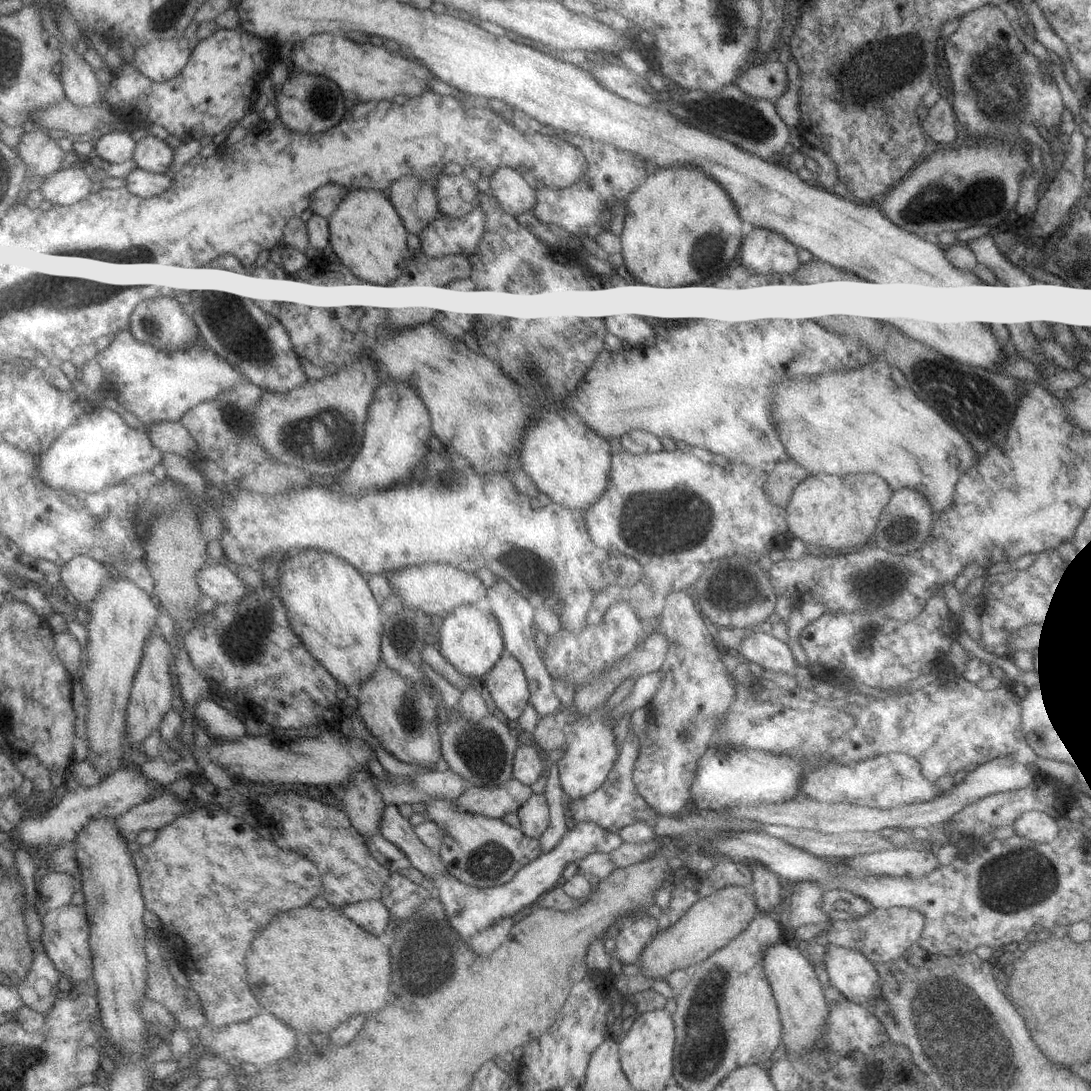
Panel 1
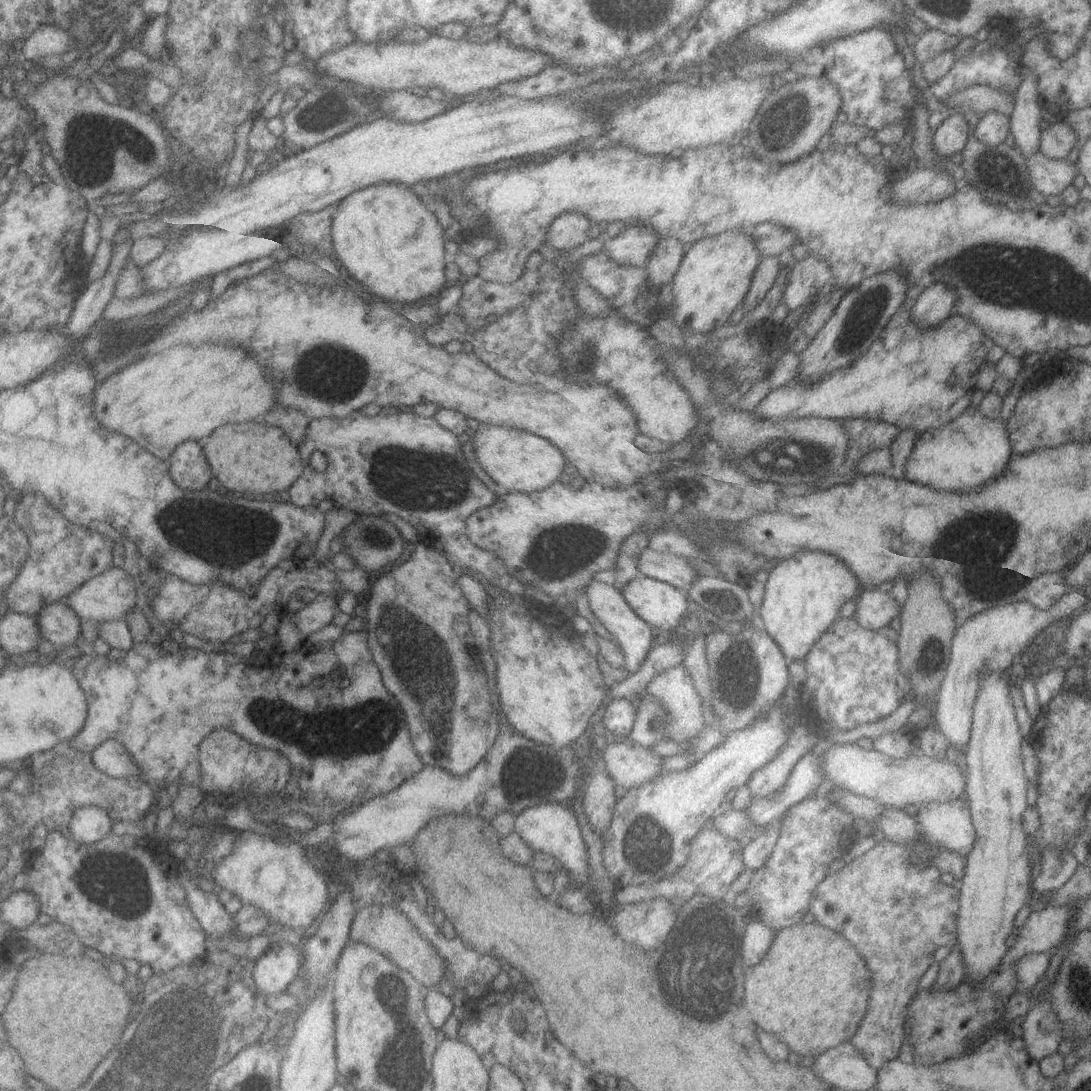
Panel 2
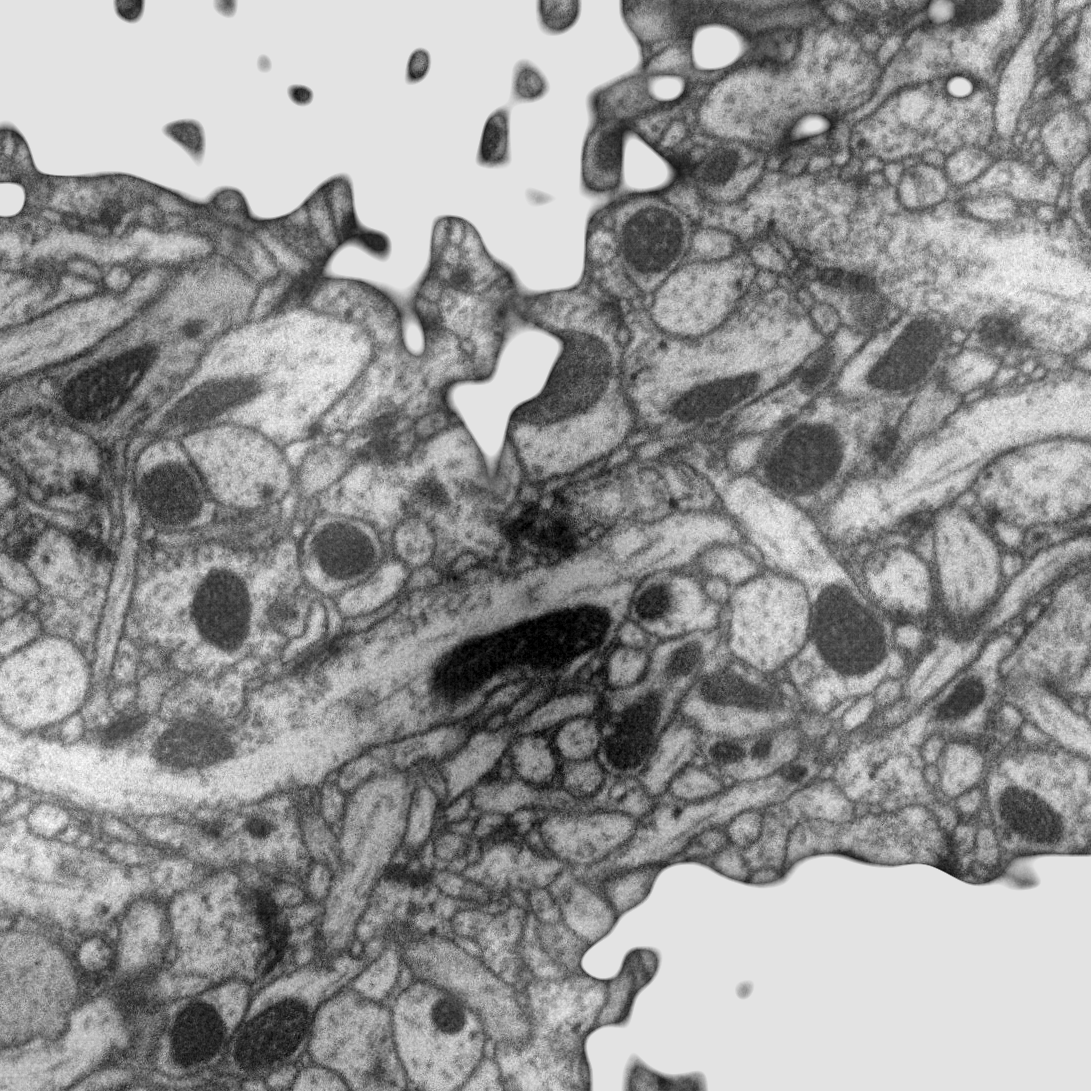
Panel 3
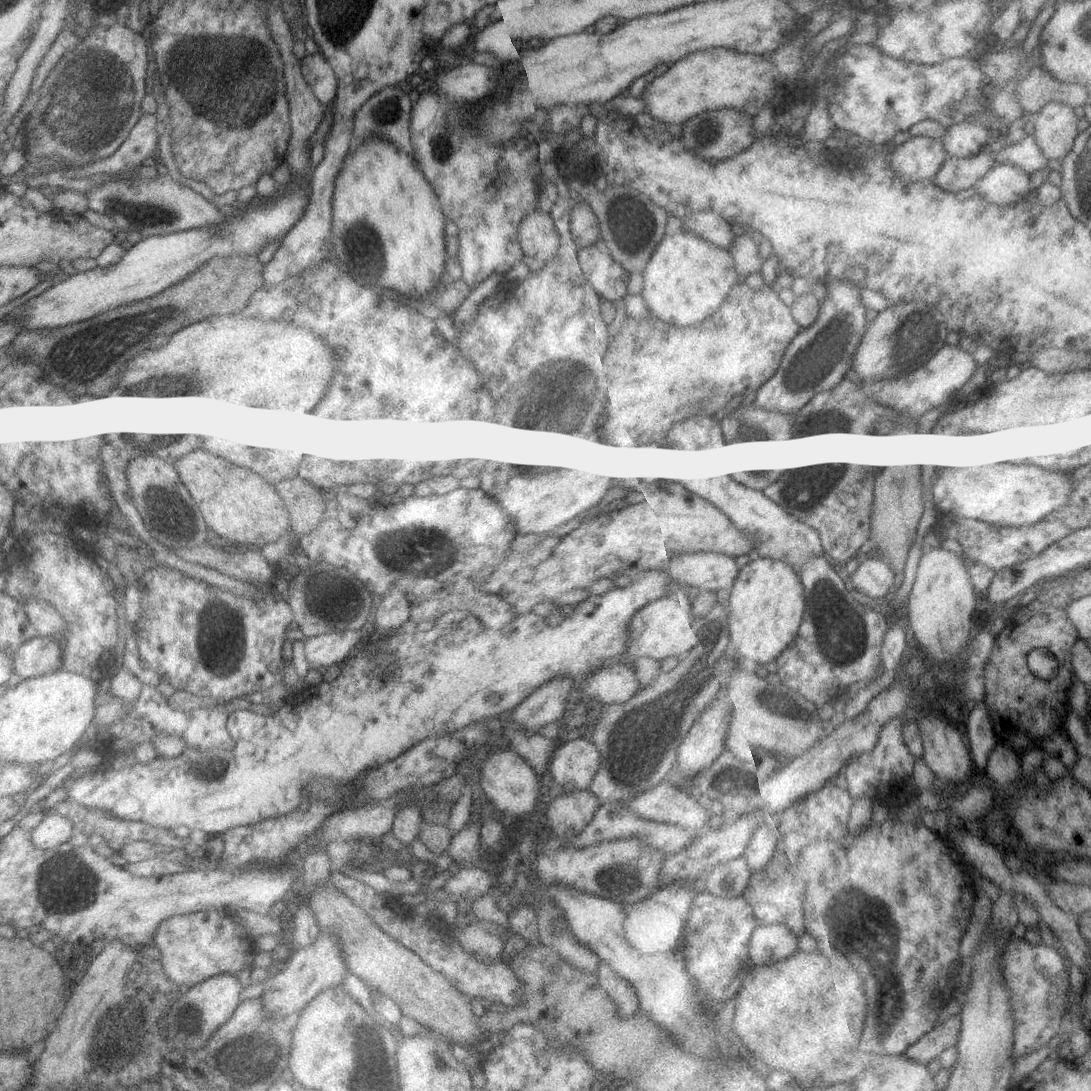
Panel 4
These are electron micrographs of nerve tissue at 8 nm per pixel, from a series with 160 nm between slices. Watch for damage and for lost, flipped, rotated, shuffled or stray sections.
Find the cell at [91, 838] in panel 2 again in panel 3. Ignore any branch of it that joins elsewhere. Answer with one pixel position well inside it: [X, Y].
[47, 820]

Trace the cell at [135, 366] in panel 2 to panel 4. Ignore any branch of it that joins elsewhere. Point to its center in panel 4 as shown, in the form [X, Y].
[241, 370]

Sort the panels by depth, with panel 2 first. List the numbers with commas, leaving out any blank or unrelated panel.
2, 1, 4, 3

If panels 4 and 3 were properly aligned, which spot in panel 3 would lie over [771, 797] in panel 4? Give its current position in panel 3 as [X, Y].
[769, 789]

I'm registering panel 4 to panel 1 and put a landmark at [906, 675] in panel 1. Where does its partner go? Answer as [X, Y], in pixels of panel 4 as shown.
[189, 676]

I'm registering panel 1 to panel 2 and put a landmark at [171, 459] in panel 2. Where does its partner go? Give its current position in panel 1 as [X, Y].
[917, 512]

